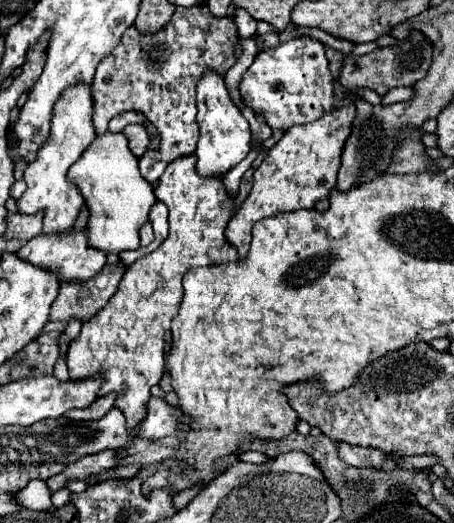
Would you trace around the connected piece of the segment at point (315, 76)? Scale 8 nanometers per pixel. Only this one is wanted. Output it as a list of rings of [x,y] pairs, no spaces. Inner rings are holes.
[[[301,36],[259,52],[239,84],[239,94],[245,106],[263,114],[271,128],[287,130],[295,124],[317,120],[323,112],[331,110],[333,98],[333,78],[327,68],[325,44]]]

